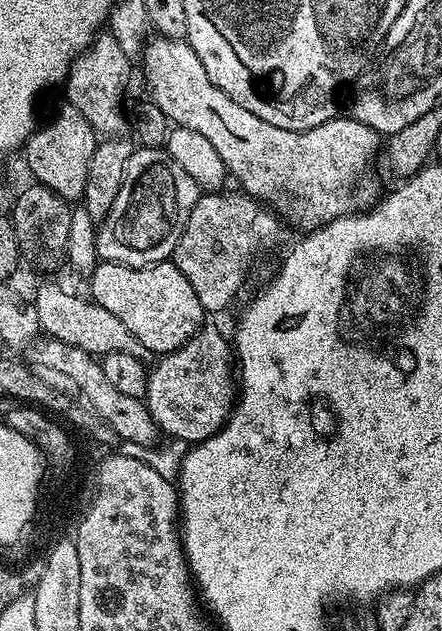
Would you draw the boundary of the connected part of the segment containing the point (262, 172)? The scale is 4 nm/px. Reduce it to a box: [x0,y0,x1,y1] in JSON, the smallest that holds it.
[141,38,381,233]

